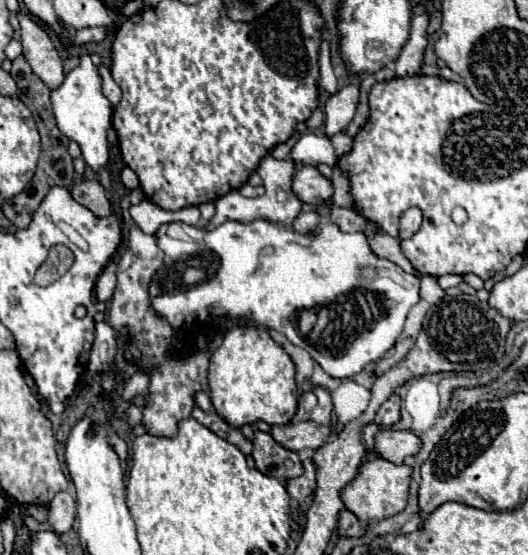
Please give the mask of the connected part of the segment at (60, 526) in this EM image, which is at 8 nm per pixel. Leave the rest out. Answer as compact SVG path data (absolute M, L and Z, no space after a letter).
M62 491L50 501L50 513L48 513L48 523L56 533L66 533L74 525L74 515L76 515L76 501L70 493Z

